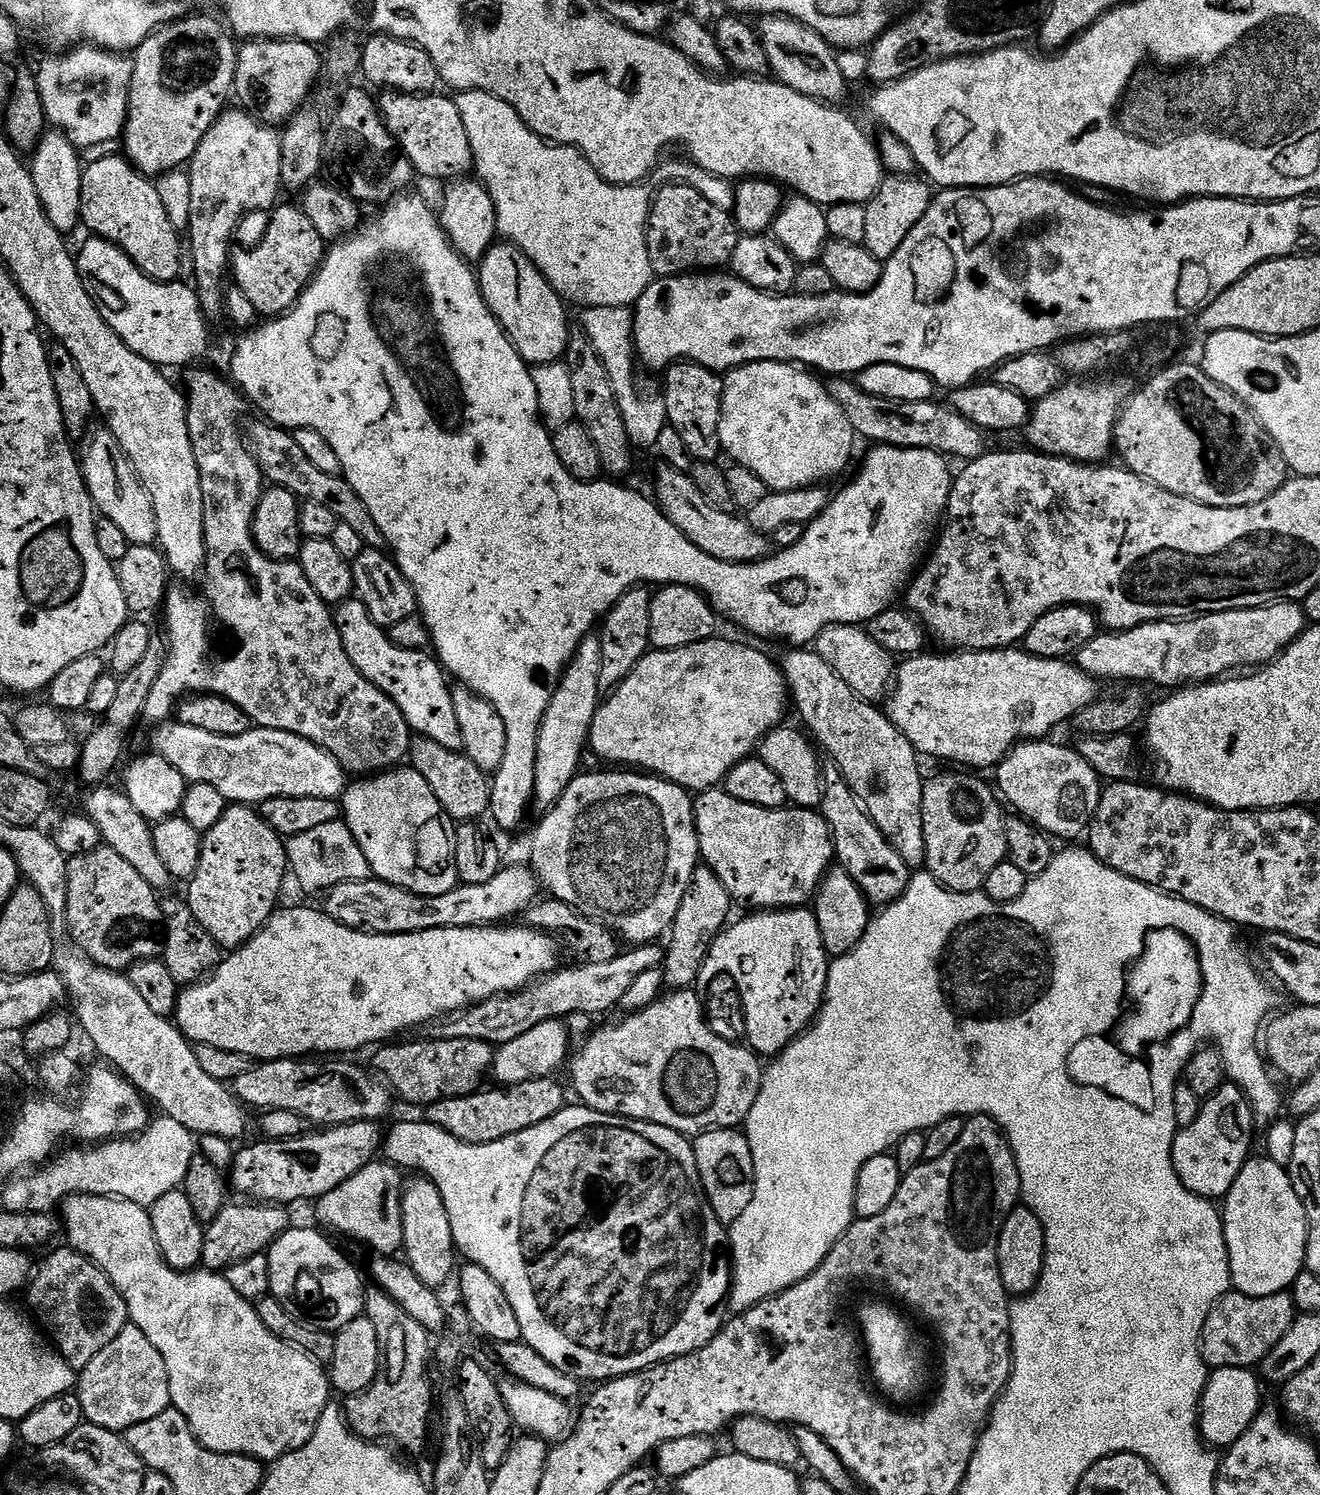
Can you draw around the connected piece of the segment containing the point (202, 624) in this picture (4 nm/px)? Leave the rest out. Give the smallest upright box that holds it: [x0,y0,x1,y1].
[143,366,414,774]

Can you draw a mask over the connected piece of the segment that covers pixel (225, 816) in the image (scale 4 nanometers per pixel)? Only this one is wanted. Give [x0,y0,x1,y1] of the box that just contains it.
[186,804,290,949]

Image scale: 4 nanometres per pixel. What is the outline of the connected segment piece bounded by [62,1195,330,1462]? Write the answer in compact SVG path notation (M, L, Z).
M83 1195L69 1196L63 1201L63 1208L62 1232L63 1235L64 1232L68 1235L67 1243L88 1257L89 1260L94 1261L108 1275L112 1285L120 1291L128 1307L129 1321L135 1324L138 1330L142 1330L142 1334L146 1334L146 1338L150 1338L151 1344L158 1349L158 1354L162 1354L162 1362L166 1362L172 1407L177 1408L186 1418L188 1428L194 1434L194 1438L198 1438L198 1442L206 1450L214 1450L218 1454L252 1456L261 1462L275 1462L281 1460L287 1452L304 1448L306 1442L310 1442L314 1430L318 1426L318 1418L322 1418L322 1410L326 1410L326 1406L330 1403L328 1373L317 1361L306 1355L305 1352L301 1352L296 1345L288 1343L287 1340L279 1340L270 1330L266 1330L266 1326L262 1326L262 1318L258 1318L255 1303L238 1295L230 1286L230 1282L226 1282L223 1274L207 1270L176 1272L169 1268L158 1250L158 1242L154 1238L154 1226L149 1209L135 1205L134 1202L120 1200L118 1197Z

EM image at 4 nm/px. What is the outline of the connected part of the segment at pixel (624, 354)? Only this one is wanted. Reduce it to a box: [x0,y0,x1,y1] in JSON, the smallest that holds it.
[579,307,668,447]

